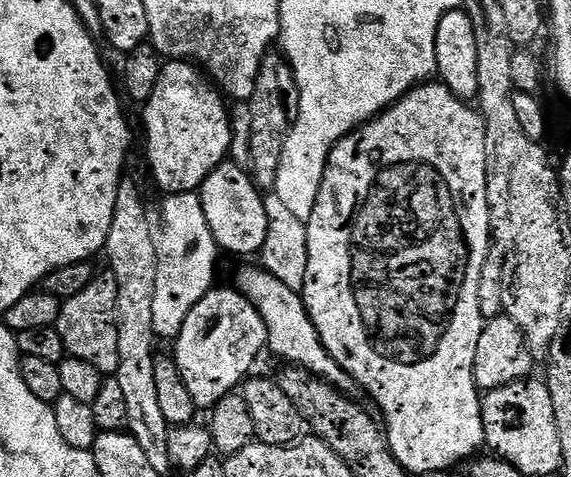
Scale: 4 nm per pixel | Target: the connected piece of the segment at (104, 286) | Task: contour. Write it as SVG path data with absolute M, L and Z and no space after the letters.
M97 278L81 294L73 294L73 298L62 301L59 317L54 328L61 334L61 342L65 342L68 356L76 356L104 374L118 373L121 362L119 349L119 321L117 313L119 303L117 294L119 287L114 278Z

